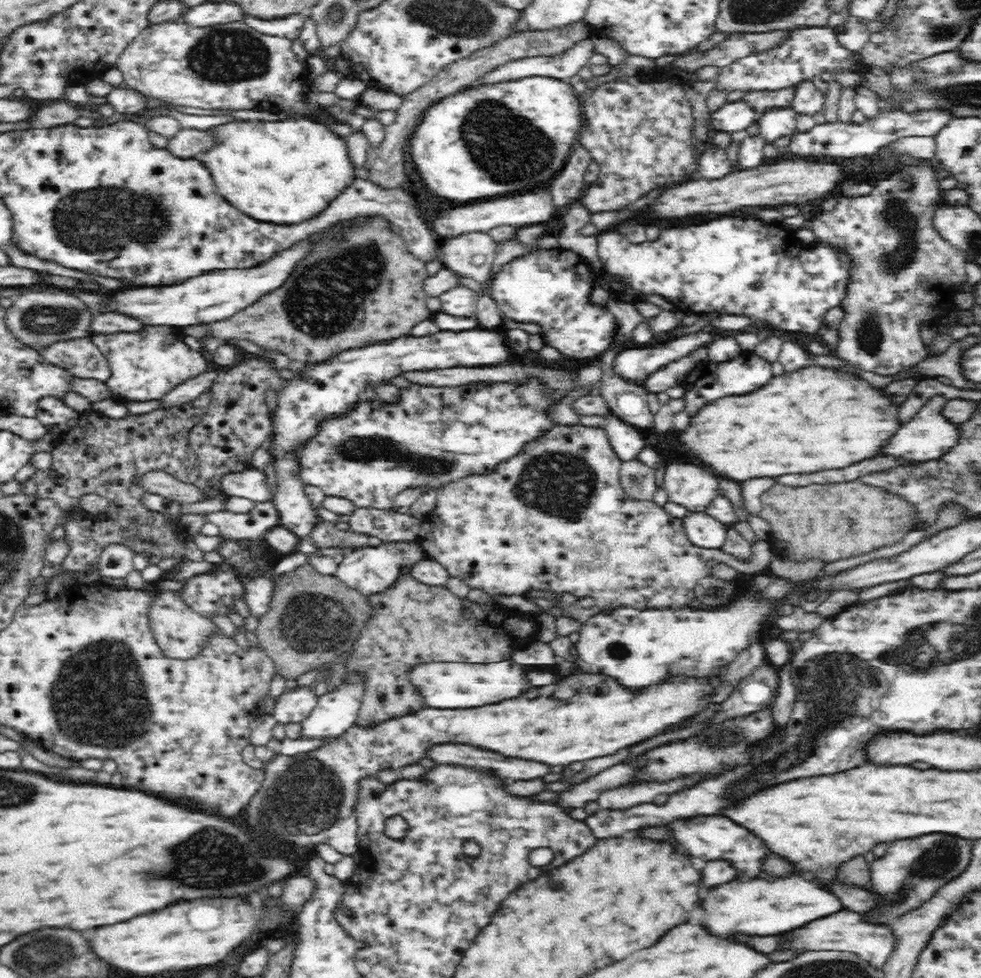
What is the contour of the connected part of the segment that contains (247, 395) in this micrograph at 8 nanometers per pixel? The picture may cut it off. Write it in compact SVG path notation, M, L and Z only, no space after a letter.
M247 358L227 372L219 372L210 388L213 401L206 407L206 414L189 434L189 448L198 456L200 476L196 487L204 491L207 498L222 494L219 485L221 474L252 469L254 450L272 435L273 417L267 399L274 399L289 386L280 370L266 359Z

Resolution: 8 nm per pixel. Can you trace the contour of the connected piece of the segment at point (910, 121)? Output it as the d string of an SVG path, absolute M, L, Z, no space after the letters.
M900 109L882 110L878 115L868 118L864 124L843 124L842 122L815 125L808 132L795 133L786 147L786 154L792 158L805 156L830 156L830 158L856 158L870 155L886 148L895 140L905 137L936 137L952 117L942 110L927 112L905 112Z

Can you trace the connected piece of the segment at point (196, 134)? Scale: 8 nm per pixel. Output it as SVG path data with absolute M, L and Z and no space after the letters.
M184 128L174 138L168 140L168 146L165 149L178 158L196 158L213 144L212 138L206 132L210 134L210 130L200 131Z

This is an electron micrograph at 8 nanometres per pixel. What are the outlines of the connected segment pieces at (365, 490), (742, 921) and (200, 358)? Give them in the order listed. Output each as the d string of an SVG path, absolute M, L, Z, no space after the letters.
M524 378L522 382L476 382L453 387L410 384L400 389L397 402L358 401L350 410L323 418L309 439L294 446L298 480L317 486L327 496L350 499L356 508L390 510L396 495L408 488L440 489L468 476L484 476L518 456L526 444L544 437L558 419L552 408L560 401L541 378Z
M786 876L776 880L762 880L762 878L740 879L740 882L728 882L708 892L704 900L706 918L704 924L718 936L730 936L734 932L752 934L752 936L766 936L766 934L780 934L794 928L800 928L808 922L820 920L830 916L832 912L845 909L842 899L834 892L830 892L821 883L812 882L812 878L804 876Z
M145 326L144 332L118 332L112 336L104 336L103 334L91 334L90 339L94 344L100 347L102 353L106 355L106 359L110 364L111 378L106 380L106 387L112 394L113 398L122 401L144 402L162 399L170 390L182 385L184 382L196 378L203 370L206 370L209 361L208 354L191 350L186 343L183 342L182 334L176 332L174 327L164 326Z

